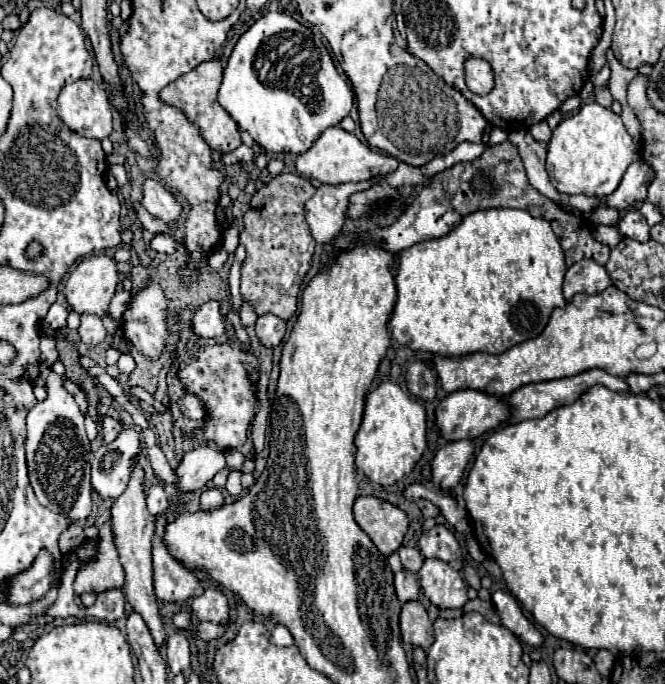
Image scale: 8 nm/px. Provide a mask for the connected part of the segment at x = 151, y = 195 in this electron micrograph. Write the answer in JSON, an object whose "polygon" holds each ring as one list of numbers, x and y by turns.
{"polygon":[[146,178,142,184,142,206,154,216,164,222,174,222,180,214,180,206,176,196,166,190,158,180]]}

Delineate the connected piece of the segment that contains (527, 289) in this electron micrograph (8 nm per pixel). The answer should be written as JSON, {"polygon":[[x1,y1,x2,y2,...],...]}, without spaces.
{"polygon":[[492,208,492,210,480,210,474,214,468,214,462,218,462,222,450,234,446,234,442,238,418,242,418,244,414,244,398,254,398,268,396,268,398,300,396,300,396,308,392,312,392,318,390,318,392,338,398,340,400,344,412,348,412,350,430,352,430,354,438,354,438,356,466,356,472,352,488,352,488,354,504,352,520,342,536,338,546,328,552,310,566,306,566,300,562,296,564,274,566,274,566,262,564,262,562,246,546,220,534,218,526,210,508,210,508,208]]}

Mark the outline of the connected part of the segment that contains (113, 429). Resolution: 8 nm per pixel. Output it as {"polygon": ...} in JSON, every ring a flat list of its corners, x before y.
{"polygon":[[106,416,102,420,102,436,104,436,104,442,114,442,116,440,116,434,120,434,122,430,122,422,112,418,112,416]]}

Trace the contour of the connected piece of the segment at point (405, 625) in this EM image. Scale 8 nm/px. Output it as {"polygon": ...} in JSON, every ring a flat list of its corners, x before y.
{"polygon":[[406,602,400,612,400,630,402,630,402,642,420,646,428,650,434,642,434,630,432,622,420,602]]}

